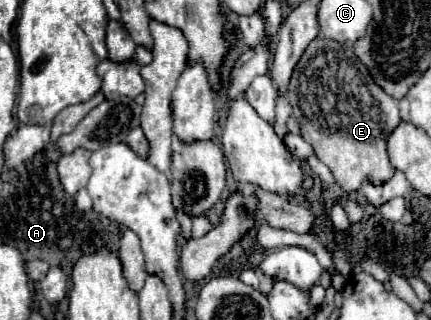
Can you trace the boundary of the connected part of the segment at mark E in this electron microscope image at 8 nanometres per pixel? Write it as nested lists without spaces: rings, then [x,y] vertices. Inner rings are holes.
[[[316,37],[294,67],[288,101],[300,123],[302,137],[314,147],[316,157],[330,167],[336,183],[346,193],[360,189],[366,177],[380,185],[394,175],[386,155],[386,137],[400,123],[398,101],[390,99],[372,81],[366,65],[354,55],[352,45]]]

